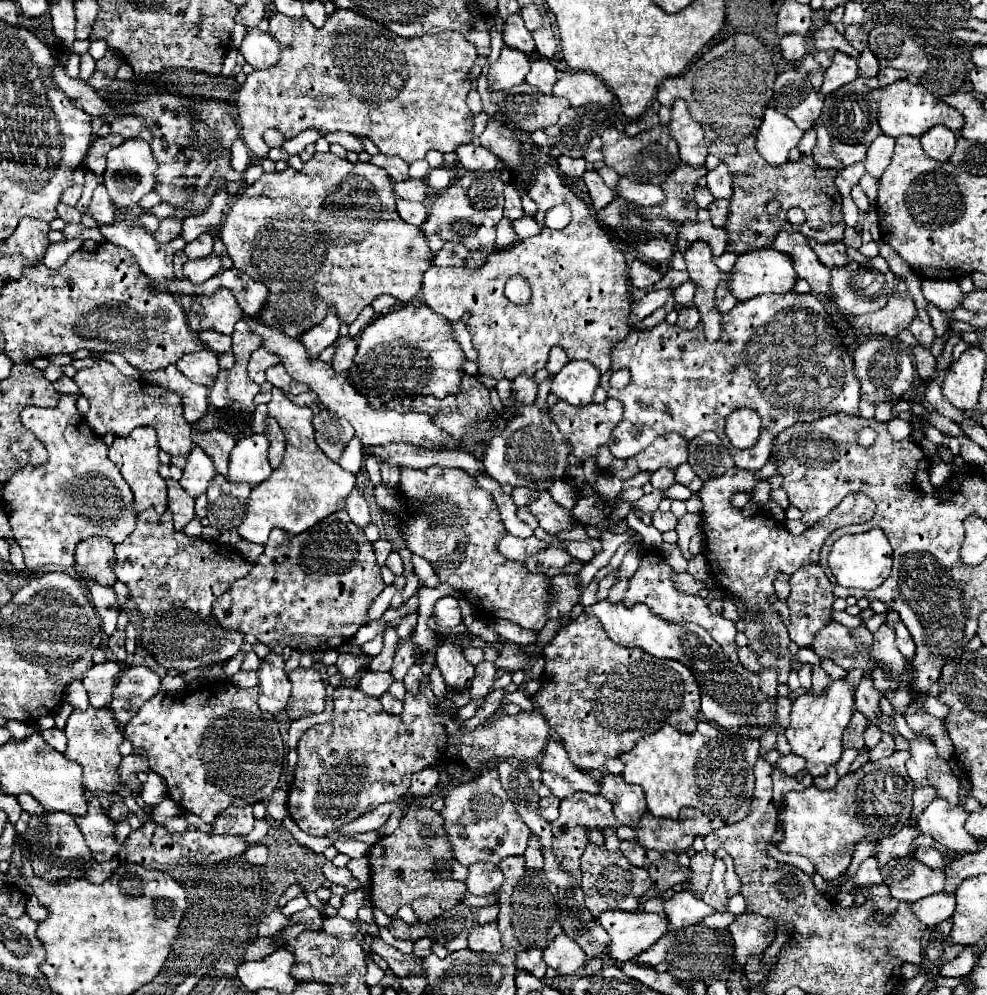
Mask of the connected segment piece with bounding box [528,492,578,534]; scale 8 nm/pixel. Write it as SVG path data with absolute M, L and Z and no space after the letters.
M542 492L540 498L532 500L528 506L530 506L532 514L538 518L540 528L544 528L548 534L558 534L558 532L570 530L572 526L578 524L572 510L566 510L560 504L556 504L552 500L550 492Z

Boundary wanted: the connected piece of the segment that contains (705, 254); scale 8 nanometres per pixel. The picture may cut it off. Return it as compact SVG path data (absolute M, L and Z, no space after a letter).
M694 242L686 252L686 270L690 274L690 282L696 286L694 306L700 312L700 320L704 324L704 336L708 342L716 342L722 330L722 314L716 310L714 292L720 282L720 270L714 264L714 256L706 242Z

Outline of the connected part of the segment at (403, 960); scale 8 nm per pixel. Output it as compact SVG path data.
M374 936L372 938L372 952L376 952L378 956L382 956L388 966L392 968L392 972L400 978L408 976L408 974L416 974L416 976L422 976L424 978L424 972L422 972L422 960L416 958L416 956L408 956L408 954L402 954L398 952L396 948L384 944L384 940L380 936Z

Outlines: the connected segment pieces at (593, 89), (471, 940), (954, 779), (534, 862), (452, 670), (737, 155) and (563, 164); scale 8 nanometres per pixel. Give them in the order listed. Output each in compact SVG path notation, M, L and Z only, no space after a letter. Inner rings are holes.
M590 72L562 74L562 78L554 84L554 96L566 98L574 108L586 104L600 104L606 110L614 108L614 94Z
M496 922L474 926L468 934L468 948L474 952L498 954L502 950L502 942L500 942L500 932L498 932Z
M920 734L920 740L912 740L908 744L910 744L912 758L906 762L906 768L908 768L908 776L912 778L914 786L916 788L932 786L936 788L938 796L948 800L950 806L956 806L960 780L958 776L954 776L950 764L936 754L932 740Z
M530 834L530 840L528 840L528 848L524 852L524 858L526 858L526 868L530 868L530 870L540 870L544 866L544 858L542 858L540 842L538 842L538 836L536 834Z
M442 644L436 650L436 666L440 668L440 674L444 676L448 688L456 692L466 692L472 686L474 666L464 660L462 648L454 644Z
M734 34L704 52L686 74L666 78L656 96L666 108L672 108L674 104L668 128L670 136L678 144L682 162L702 166L706 154L710 152L730 168L734 194L730 198L728 220L724 226L728 232L726 252L732 254L770 248L770 240L778 236L778 228L786 226L786 212L792 206L802 208L806 214L806 222L802 228L798 228L806 236L812 234L812 238L822 244L844 238L846 224L842 216L842 196L834 186L834 176L838 176L838 170L818 168L814 158L806 154L802 154L798 162L770 166L756 152L756 134L766 112L766 104L772 98L774 80L776 66L772 64L768 50L750 34ZM770 200L778 200L782 204L776 216L764 214L764 204Z
M558 156L556 158L558 168L566 174L566 176L582 176L586 172L586 162L582 158L570 158L570 156Z

